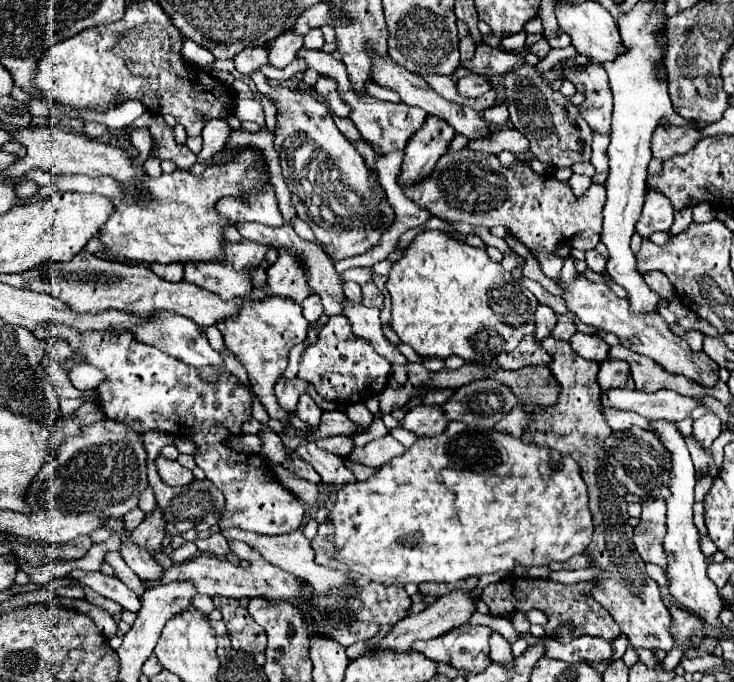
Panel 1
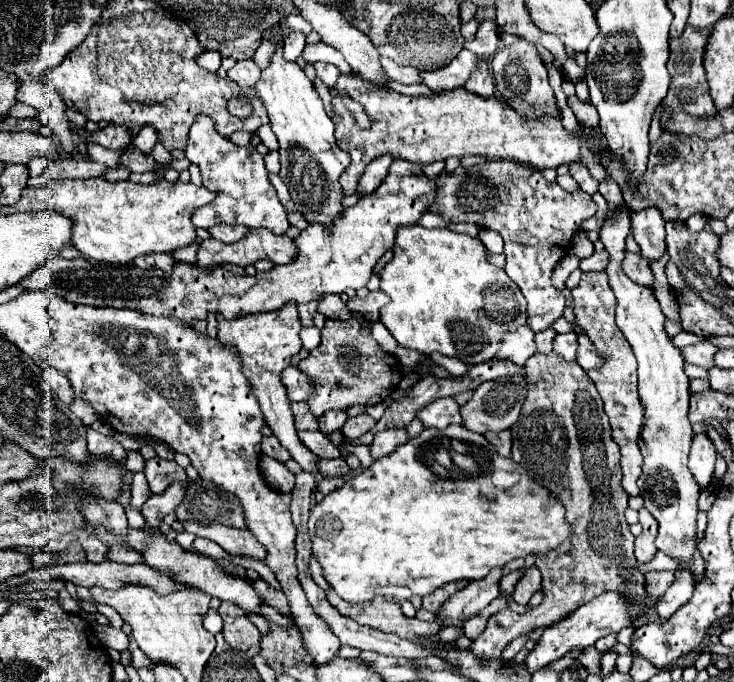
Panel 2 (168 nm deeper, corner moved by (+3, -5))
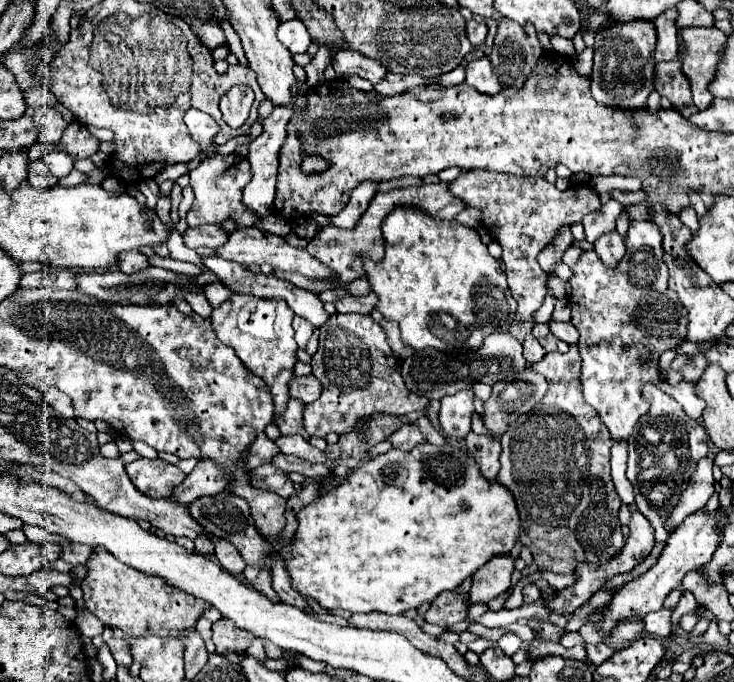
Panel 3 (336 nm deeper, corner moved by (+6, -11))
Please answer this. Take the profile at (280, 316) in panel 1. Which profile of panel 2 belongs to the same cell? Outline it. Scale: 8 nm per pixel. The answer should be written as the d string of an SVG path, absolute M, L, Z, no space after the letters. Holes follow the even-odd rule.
M288 303L286 307L272 311L272 313L258 313L256 317L236 317L236 321L228 321L224 317L218 317L218 341L224 347L230 347L238 353L242 361L242 373L250 383L252 393L260 401L260 409L264 413L266 425L272 429L272 433L278 437L282 447L286 447L292 455L292 459L304 469L314 475L320 475L320 469L316 469L316 457L306 445L298 441L298 433L294 427L294 417L290 411L290 403L286 397L286 389L280 381L280 373L290 365L292 355L296 355L302 349L302 341L298 337L300 333L300 321L298 311L294 303Z

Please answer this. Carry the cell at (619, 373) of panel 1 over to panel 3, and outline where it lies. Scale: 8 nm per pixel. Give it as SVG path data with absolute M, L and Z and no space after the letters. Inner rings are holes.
M631 221L627 235L625 235L625 247L627 247L627 259L623 259L615 269L608 268L601 263L599 255L595 251L583 251L579 261L571 267L573 277L569 279L571 285L571 323L579 331L579 351L583 359L581 367L581 383L583 383L583 395L585 401L593 407L597 407L597 413L601 421L607 425L613 439L623 439L633 433L633 427L645 411L649 411L649 403L645 403L645 397L641 395L641 387L645 381L657 381L661 383L661 389L669 393L673 399L681 403L685 413L693 419L701 419L701 413L705 409L705 403L695 395L697 382L687 385L687 381L681 381L677 385L667 385L661 379L659 371L653 371L653 367L641 367L641 351L649 351L653 359L659 359L663 351L677 349L687 335L687 313L683 303L679 303L677 295L669 291L667 285L667 267L663 263L663 247L661 247L661 231L651 221Z

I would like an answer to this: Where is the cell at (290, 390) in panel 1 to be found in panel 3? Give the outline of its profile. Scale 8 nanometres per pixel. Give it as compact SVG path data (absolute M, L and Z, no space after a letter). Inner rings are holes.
M303 375L293 377L289 383L291 397L301 399L303 403L313 403L321 395L321 383L315 379L315 375Z

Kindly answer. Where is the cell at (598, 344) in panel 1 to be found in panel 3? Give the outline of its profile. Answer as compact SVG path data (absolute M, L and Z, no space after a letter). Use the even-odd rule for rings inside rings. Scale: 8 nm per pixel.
M547 335L547 337L539 339L539 343L543 345L543 349L545 349L545 351L559 351L559 353L569 351L569 345L567 345L567 343L563 343L563 341L559 341L559 339L557 339L557 337L553 337L553 335Z

